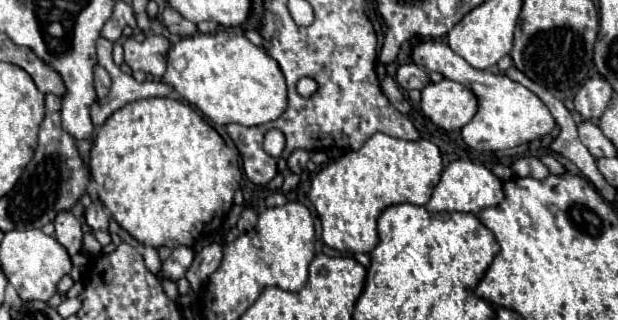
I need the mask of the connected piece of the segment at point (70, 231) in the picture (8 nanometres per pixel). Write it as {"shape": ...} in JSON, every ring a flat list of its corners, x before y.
{"shape":[[60,211,54,219,56,239,60,245,66,247,68,255,74,257,82,249,82,227,80,221,70,211]]}

